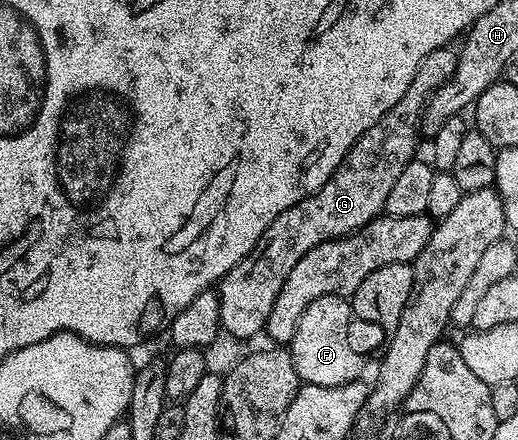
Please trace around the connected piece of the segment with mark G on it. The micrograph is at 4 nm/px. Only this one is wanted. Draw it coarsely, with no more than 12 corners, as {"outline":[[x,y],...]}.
{"outline":[[395,103],[328,183],[274,217],[218,284],[236,339],[268,326],[290,269],[385,214],[422,111]]}

